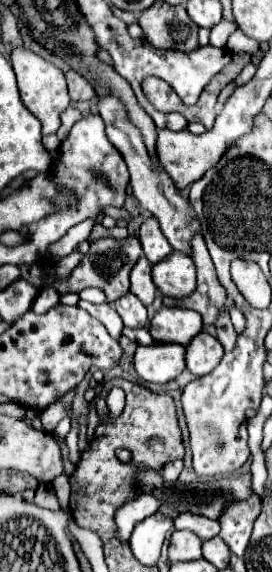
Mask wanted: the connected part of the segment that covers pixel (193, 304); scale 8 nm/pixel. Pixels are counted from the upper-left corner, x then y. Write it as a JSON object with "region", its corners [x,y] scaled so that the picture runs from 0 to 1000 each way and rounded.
{"region":[[[735,406],[713,409],[713,416],[706,416],[706,451],[728,455],[721,507],[684,521],[603,517],[596,528],[603,528],[603,535],[706,538],[743,552],[750,566],[787,566],[809,535],[824,535],[824,528],[831,528],[831,514],[824,514],[824,503],[809,500],[809,493],[794,493],[794,472],[779,465],[772,444],[757,437],[757,427],[750,427],[750,416]]]}

